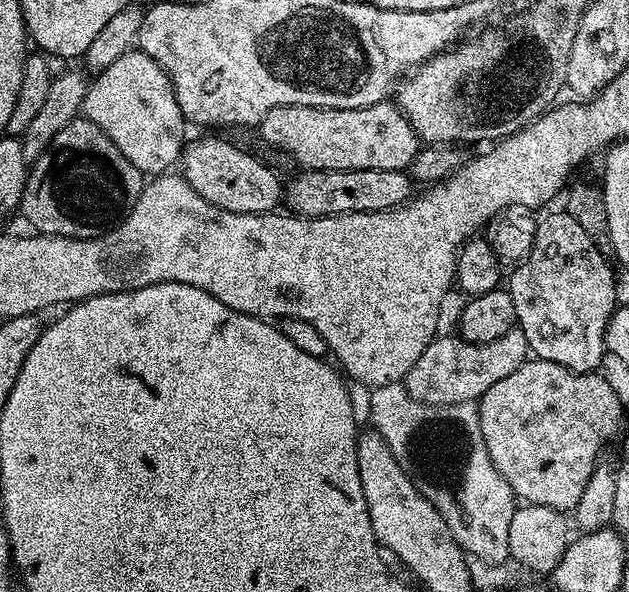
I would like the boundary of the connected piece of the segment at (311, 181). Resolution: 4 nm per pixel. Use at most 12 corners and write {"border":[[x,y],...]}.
{"border":[[308,171],[287,180],[300,217],[391,211],[404,171]]}

